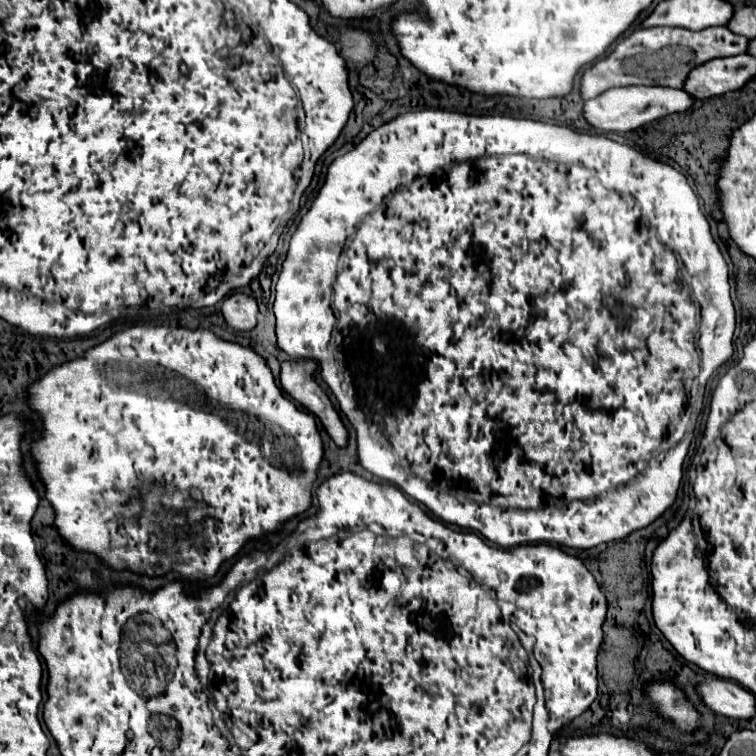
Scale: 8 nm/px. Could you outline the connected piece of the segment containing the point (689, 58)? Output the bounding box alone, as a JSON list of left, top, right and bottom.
[579,26,749,100]

